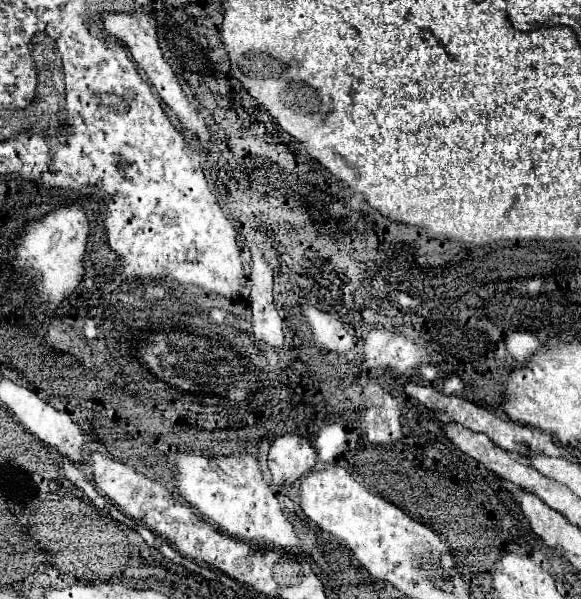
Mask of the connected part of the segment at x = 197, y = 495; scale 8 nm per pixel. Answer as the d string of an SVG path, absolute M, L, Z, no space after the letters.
M177 453L175 481L181 497L195 505L223 533L241 541L267 541L277 549L297 547L299 539L293 533L291 523L283 517L275 493L263 481L257 459L251 455L233 455L223 459L211 457L213 455Z

